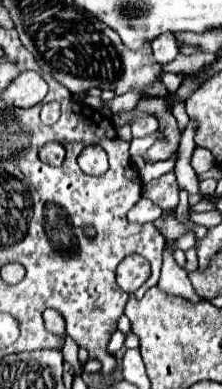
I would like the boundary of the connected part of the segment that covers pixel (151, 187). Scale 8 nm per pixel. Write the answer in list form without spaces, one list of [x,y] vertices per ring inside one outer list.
[[[169,171],[159,179],[143,183],[143,197],[151,199],[161,209],[175,209],[179,203],[179,183],[175,173]]]

